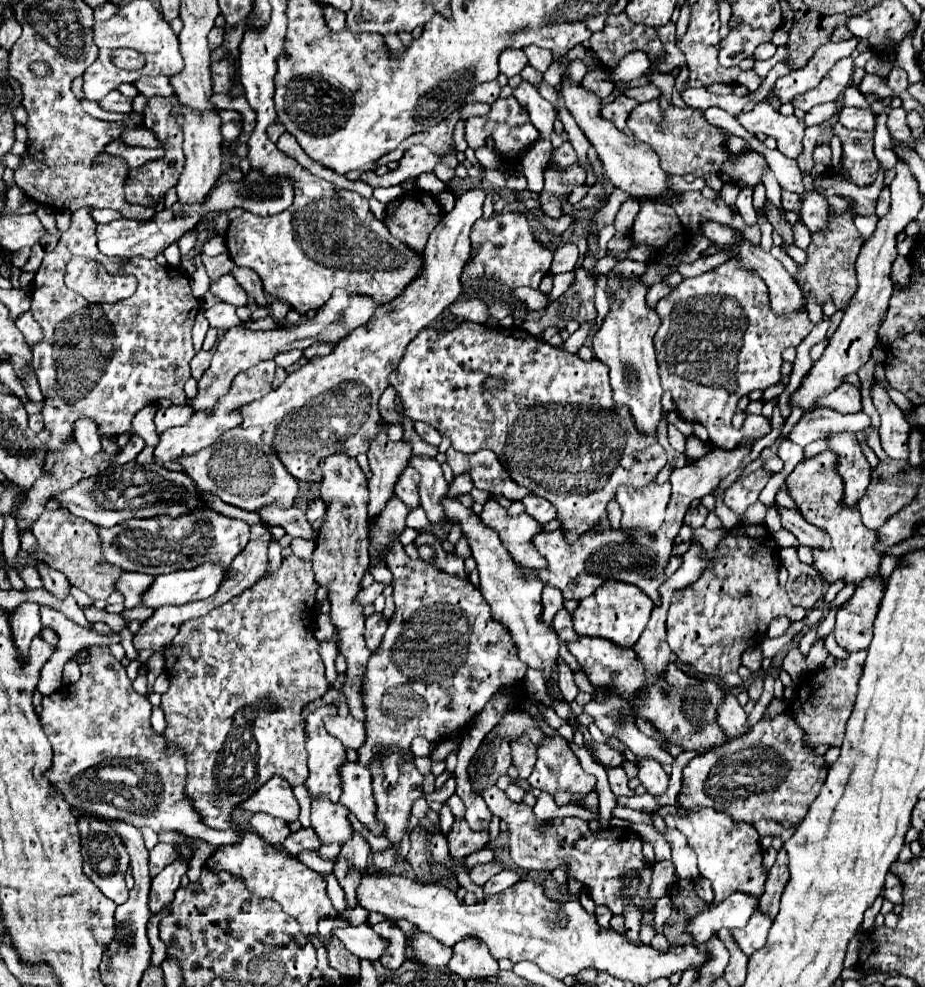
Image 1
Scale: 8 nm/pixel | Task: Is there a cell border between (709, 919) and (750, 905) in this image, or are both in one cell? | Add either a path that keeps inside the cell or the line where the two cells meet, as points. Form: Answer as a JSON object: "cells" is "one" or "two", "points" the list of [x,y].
{"cells":"one","points":[[730,915]]}

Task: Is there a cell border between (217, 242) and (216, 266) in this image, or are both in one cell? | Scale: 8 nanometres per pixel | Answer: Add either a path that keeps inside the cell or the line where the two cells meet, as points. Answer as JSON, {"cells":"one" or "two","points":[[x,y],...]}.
{"cells":"two","points":[[202,252],[208,256],[217,256],[228,252]]}

